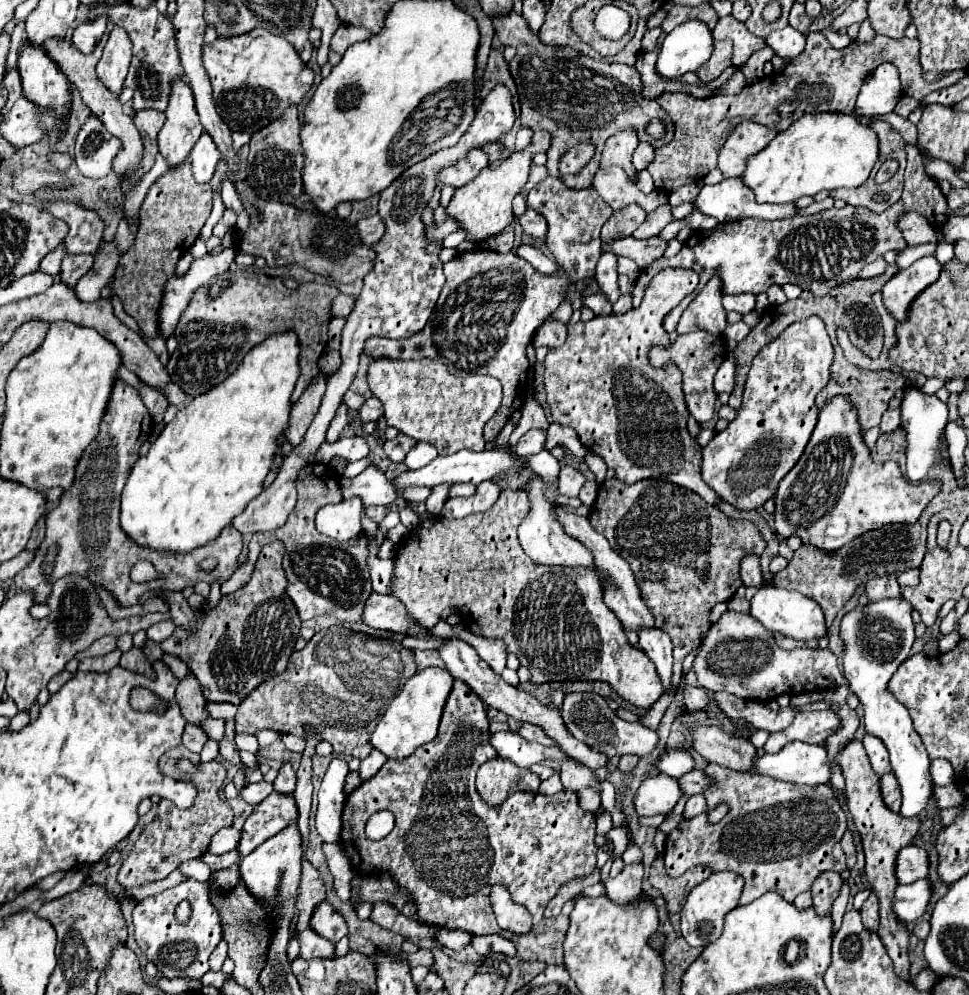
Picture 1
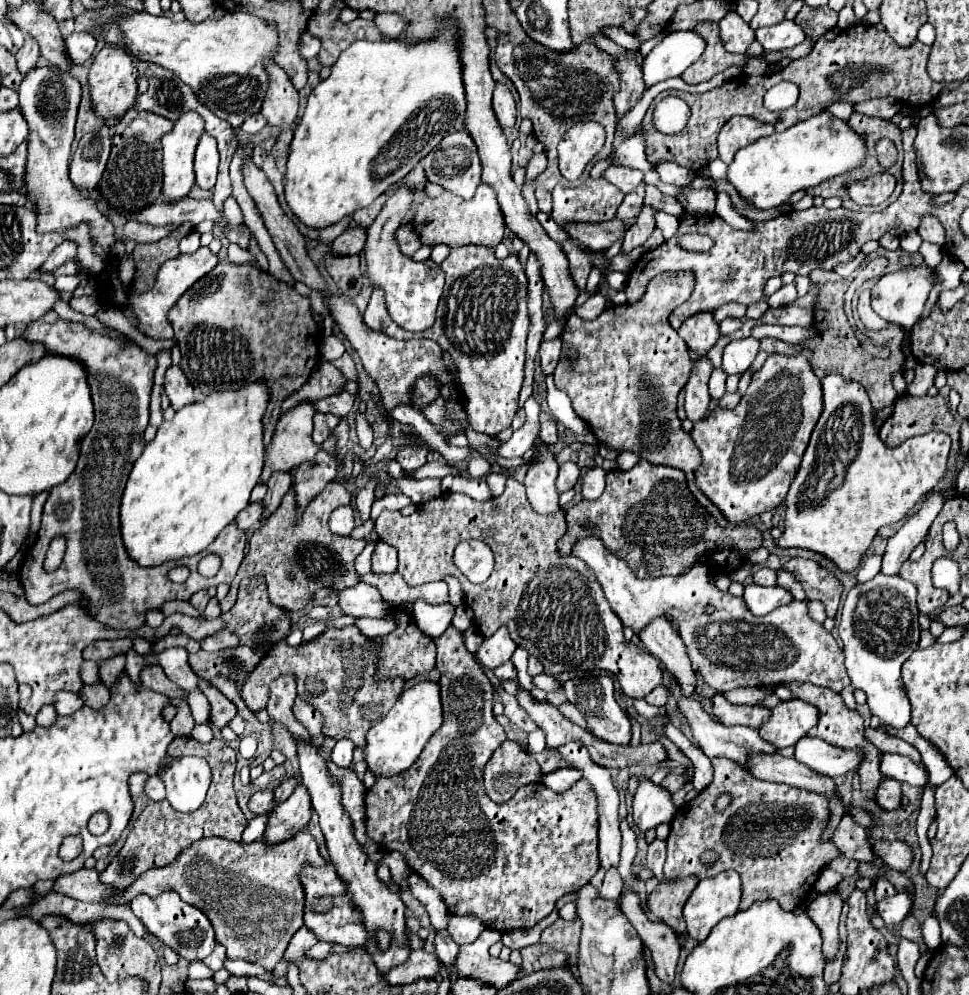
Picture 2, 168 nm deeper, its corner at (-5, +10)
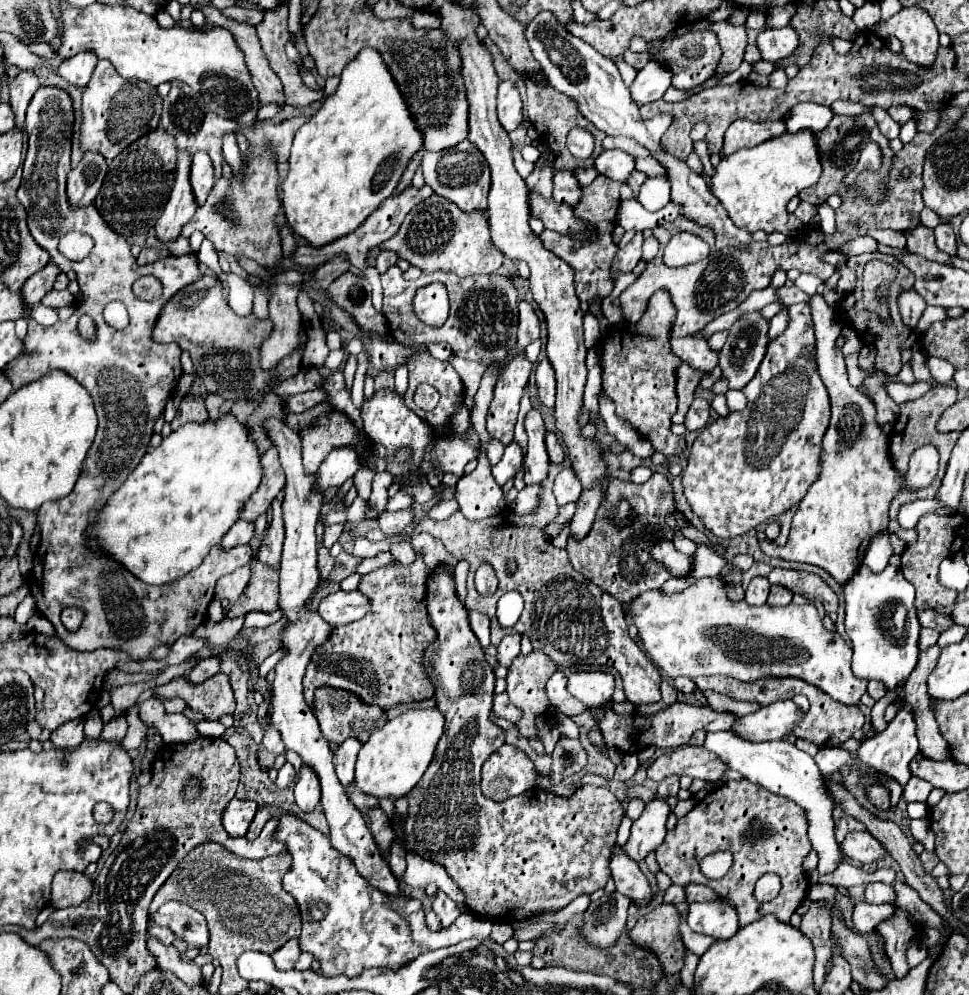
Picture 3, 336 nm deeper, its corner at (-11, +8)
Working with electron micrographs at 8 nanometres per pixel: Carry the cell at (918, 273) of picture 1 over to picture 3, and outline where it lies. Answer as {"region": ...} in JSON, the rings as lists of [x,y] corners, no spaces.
{"region":[[[905,289],[897,297],[897,307],[903,317],[903,323],[907,323],[909,327],[915,327],[923,315],[927,303],[923,301],[923,297],[915,289]]]}

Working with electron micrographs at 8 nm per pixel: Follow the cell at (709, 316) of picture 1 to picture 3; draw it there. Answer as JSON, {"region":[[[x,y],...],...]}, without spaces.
{"region":[[[699,333],[687,335],[683,339],[671,339],[671,349],[677,357],[681,357],[681,361],[701,371],[713,371],[719,361],[719,353],[713,351],[707,339]]]}

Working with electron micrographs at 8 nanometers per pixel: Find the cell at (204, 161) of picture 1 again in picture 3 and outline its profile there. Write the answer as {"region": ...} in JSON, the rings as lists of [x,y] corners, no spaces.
{"region":[[[199,151],[193,155],[193,163],[191,163],[191,187],[195,193],[197,205],[205,203],[213,185],[215,185],[213,163],[205,151]]]}

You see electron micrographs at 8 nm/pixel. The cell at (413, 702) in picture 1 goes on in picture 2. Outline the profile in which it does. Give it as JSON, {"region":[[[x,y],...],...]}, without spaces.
{"region":[[[417,683],[415,687],[401,693],[393,709],[381,719],[375,727],[367,731],[367,745],[365,745],[365,763],[367,769],[375,777],[393,777],[401,771],[407,771],[417,757],[421,755],[425,743],[433,737],[433,733],[441,727],[441,697],[439,697],[439,683]]]}

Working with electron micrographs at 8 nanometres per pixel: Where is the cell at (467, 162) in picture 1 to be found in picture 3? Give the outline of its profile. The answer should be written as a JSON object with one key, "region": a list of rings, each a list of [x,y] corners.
{"region":[[[465,139],[457,143],[455,147],[443,149],[443,151],[425,151],[423,155],[423,175],[425,183],[441,197],[453,201],[459,209],[463,211],[473,211],[473,209],[487,209],[487,191],[489,191],[489,165],[485,157],[475,149],[475,145]]]}

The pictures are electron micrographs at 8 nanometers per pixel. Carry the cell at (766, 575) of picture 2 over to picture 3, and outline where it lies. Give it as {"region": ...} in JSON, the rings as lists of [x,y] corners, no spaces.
{"region":[[[771,585],[771,601],[767,601],[769,605],[787,605],[791,603],[791,597],[793,593],[783,587],[783,585]]]}

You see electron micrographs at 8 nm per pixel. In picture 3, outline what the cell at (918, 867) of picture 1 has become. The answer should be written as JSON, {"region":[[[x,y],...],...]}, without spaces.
{"region":[[[867,831],[849,833],[843,841],[843,851],[857,863],[877,863],[887,857],[887,849]]]}

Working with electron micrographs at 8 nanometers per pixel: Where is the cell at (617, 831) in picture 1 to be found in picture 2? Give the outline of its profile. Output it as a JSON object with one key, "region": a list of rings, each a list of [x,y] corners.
{"region":[[[609,869],[607,875],[605,875],[605,881],[603,881],[603,887],[599,889],[599,895],[603,899],[617,901],[621,897],[621,891],[623,891],[623,879],[621,879],[619,871],[617,869]]]}

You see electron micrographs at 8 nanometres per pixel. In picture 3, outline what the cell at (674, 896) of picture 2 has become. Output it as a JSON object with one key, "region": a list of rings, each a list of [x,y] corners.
{"region":[[[659,903],[651,907],[649,913],[643,915],[631,931],[633,943],[643,945],[653,953],[657,953],[663,969],[669,975],[681,971],[687,953],[683,939],[679,935],[679,923],[681,923],[681,913],[677,905]]]}

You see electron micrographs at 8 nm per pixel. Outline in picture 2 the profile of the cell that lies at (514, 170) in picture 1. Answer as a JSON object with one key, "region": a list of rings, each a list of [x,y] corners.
{"region":[[[481,183],[477,187],[477,193],[471,201],[463,201],[457,195],[451,193],[441,193],[439,197],[431,199],[423,199],[417,209],[415,215],[407,221],[409,225],[413,225],[415,233],[421,239],[421,245],[449,245],[453,247],[463,247],[463,245],[483,245],[483,247],[491,247],[495,249],[505,233],[505,221],[501,217],[501,209],[497,205],[495,199],[495,191]]]}

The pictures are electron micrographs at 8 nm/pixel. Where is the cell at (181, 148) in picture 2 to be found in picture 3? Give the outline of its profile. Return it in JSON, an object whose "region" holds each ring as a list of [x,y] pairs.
{"region":[[[179,151],[177,153],[177,167],[175,167],[175,185],[171,197],[163,209],[155,225],[155,235],[161,241],[175,241],[179,237],[179,229],[193,217],[197,209],[197,201],[191,189],[191,153]]]}

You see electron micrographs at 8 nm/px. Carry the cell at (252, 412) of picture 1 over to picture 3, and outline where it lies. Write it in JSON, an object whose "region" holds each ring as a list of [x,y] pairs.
{"region":[[[225,413],[221,415],[217,421],[203,421],[203,423],[185,423],[179,429],[171,431],[171,435],[167,435],[163,439],[163,443],[157,449],[151,449],[143,461],[135,467],[135,471],[127,477],[127,481],[119,487],[119,491],[115,491],[111,495],[111,499],[107,501],[107,505],[103,507],[103,513],[99,515],[99,519],[95,521],[93,529],[89,531],[89,535],[93,535],[95,539],[91,541],[91,545],[107,555],[113,555],[119,563],[123,563],[127,569],[131,569],[141,581],[149,583],[149,585],[165,585],[167,581],[175,581],[177,577],[183,577],[185,573],[189,573],[191,569],[195,569],[203,557],[209,553],[209,549],[213,545],[217,545],[223,535],[229,531],[229,527],[239,519],[245,501],[257,491],[257,487],[261,485],[261,477],[263,477],[263,467],[261,467],[261,453],[257,449],[257,443],[253,441],[249,427],[245,423],[239,423],[237,417],[233,413]]]}

